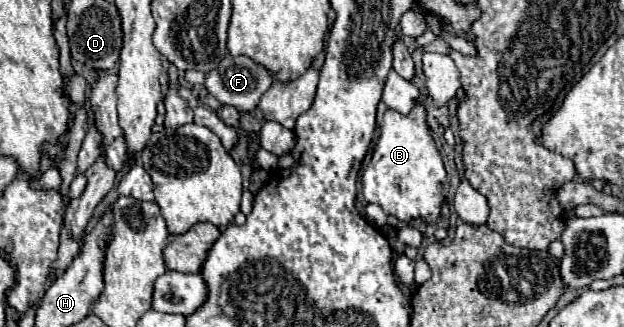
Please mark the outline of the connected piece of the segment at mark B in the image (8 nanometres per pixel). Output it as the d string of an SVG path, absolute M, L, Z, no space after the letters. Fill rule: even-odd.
M417 104L407 116L395 110L385 112L371 160L361 172L361 184L365 200L379 204L385 214L393 214L403 222L423 218L427 224L435 224L439 220L449 192L449 178L433 142L431 128L427 126L427 110L423 104Z

